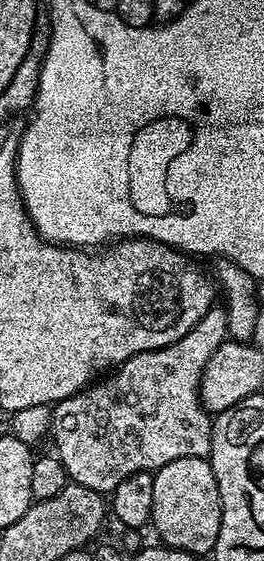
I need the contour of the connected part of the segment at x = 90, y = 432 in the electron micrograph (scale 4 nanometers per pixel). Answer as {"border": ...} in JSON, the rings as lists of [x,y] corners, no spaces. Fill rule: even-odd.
{"border":[[[214,305],[186,335],[179,337],[179,341],[132,355],[100,381],[56,403],[52,408],[51,438],[57,446],[55,454],[70,480],[92,491],[111,493],[119,481],[131,477],[131,473],[156,473],[163,465],[179,461],[179,457],[206,458],[213,444],[213,419],[210,412],[201,406],[201,374],[207,361],[211,361],[211,353],[226,342],[228,335],[229,318],[225,315],[224,306]]]}

